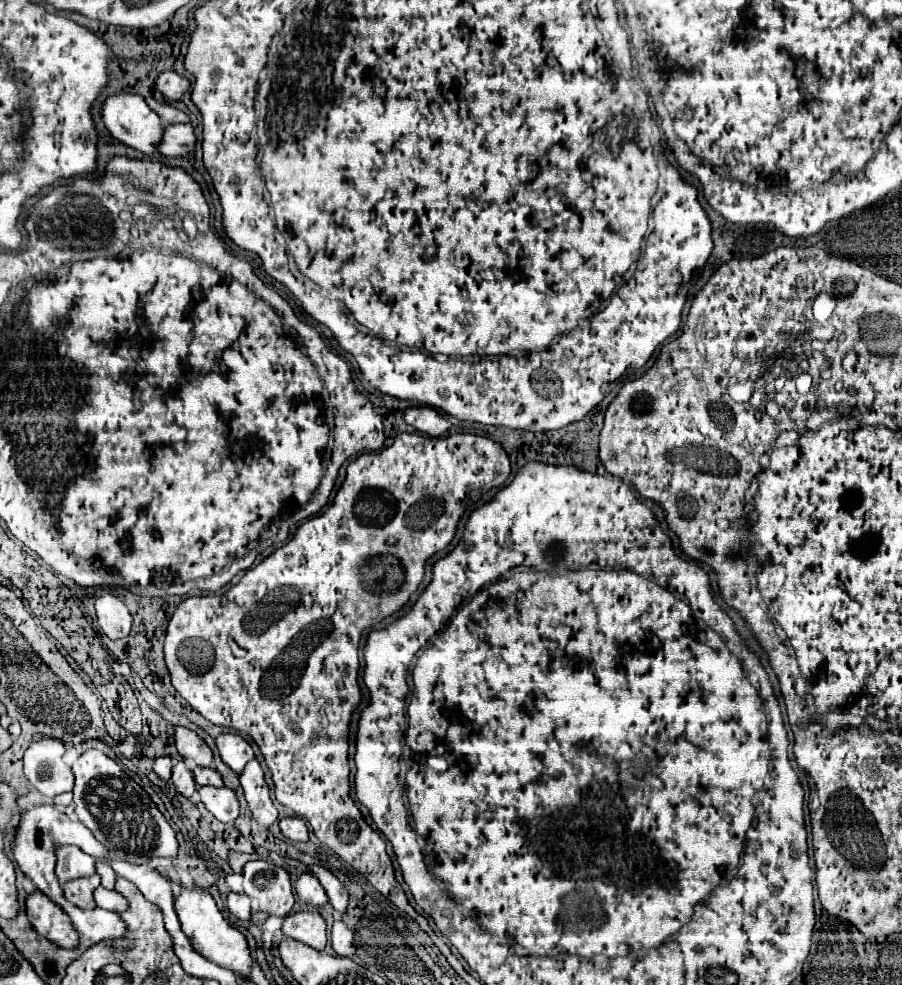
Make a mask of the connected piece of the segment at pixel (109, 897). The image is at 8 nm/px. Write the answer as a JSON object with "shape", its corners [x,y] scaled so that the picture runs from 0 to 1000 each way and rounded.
{"shape":[[[108,901],[103,905],[105,917],[110,923],[119,923],[119,925],[136,925],[141,921],[141,913],[136,913],[136,909],[132,909],[125,903],[116,903],[116,901]]]}

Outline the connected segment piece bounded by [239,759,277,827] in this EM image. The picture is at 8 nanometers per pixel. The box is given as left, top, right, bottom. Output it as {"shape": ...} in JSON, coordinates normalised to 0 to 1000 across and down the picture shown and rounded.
{"shape":[[[276,773],[265,791],[283,834],[292,840],[300,840],[307,834],[307,821],[298,809],[298,799],[292,791],[292,781],[287,773]]]}

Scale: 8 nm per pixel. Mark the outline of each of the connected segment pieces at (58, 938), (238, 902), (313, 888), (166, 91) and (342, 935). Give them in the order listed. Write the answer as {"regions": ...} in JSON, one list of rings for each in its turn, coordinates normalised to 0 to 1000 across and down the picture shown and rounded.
{"regions":[[[[45,905],[30,911],[30,931],[37,943],[68,963],[83,963],[88,947],[76,937],[76,931]]],[[[254,907],[252,911],[252,921],[256,925],[256,929],[261,929],[267,935],[274,935],[278,929],[278,913],[274,909],[263,909],[263,907]]],[[[336,886],[329,896],[327,896],[327,905],[334,917],[338,919],[347,919],[347,921],[356,921],[363,917],[363,909],[356,903],[356,896],[351,896],[351,892],[345,886]]],[[[183,72],[178,74],[174,80],[172,80],[172,88],[181,94],[183,101],[190,101],[190,103],[196,103],[203,98],[203,94],[207,92],[210,88],[210,82],[201,76],[196,76],[194,72]]],[[[374,933],[369,943],[367,943],[367,961],[374,970],[380,970],[380,972],[391,972],[394,970],[391,945],[385,943],[378,933]]]]}

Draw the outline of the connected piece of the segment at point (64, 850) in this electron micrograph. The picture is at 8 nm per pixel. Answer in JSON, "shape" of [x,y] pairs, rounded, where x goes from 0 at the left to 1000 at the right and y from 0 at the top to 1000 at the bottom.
{"shape":[[[68,858],[63,860],[63,880],[61,886],[68,896],[85,890],[105,888],[105,872],[94,868],[88,860]]]}

